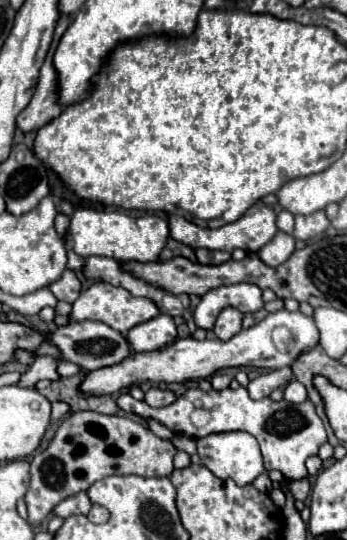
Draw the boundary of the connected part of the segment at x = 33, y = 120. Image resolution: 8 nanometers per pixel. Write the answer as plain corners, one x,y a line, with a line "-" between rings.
59,19
57,29
55,29
55,41
49,49
49,57
45,59
45,63
41,67
41,75
39,75
39,83
37,83
37,89
33,93
33,99
17,117
17,127
23,133
41,129
43,125
47,125
55,117
59,117
63,111
63,107
57,103
57,97
59,97
57,95
57,73
53,69
51,57
53,57
53,49
57,47
57,41
63,35
63,31
67,29
67,25
69,25
67,19

